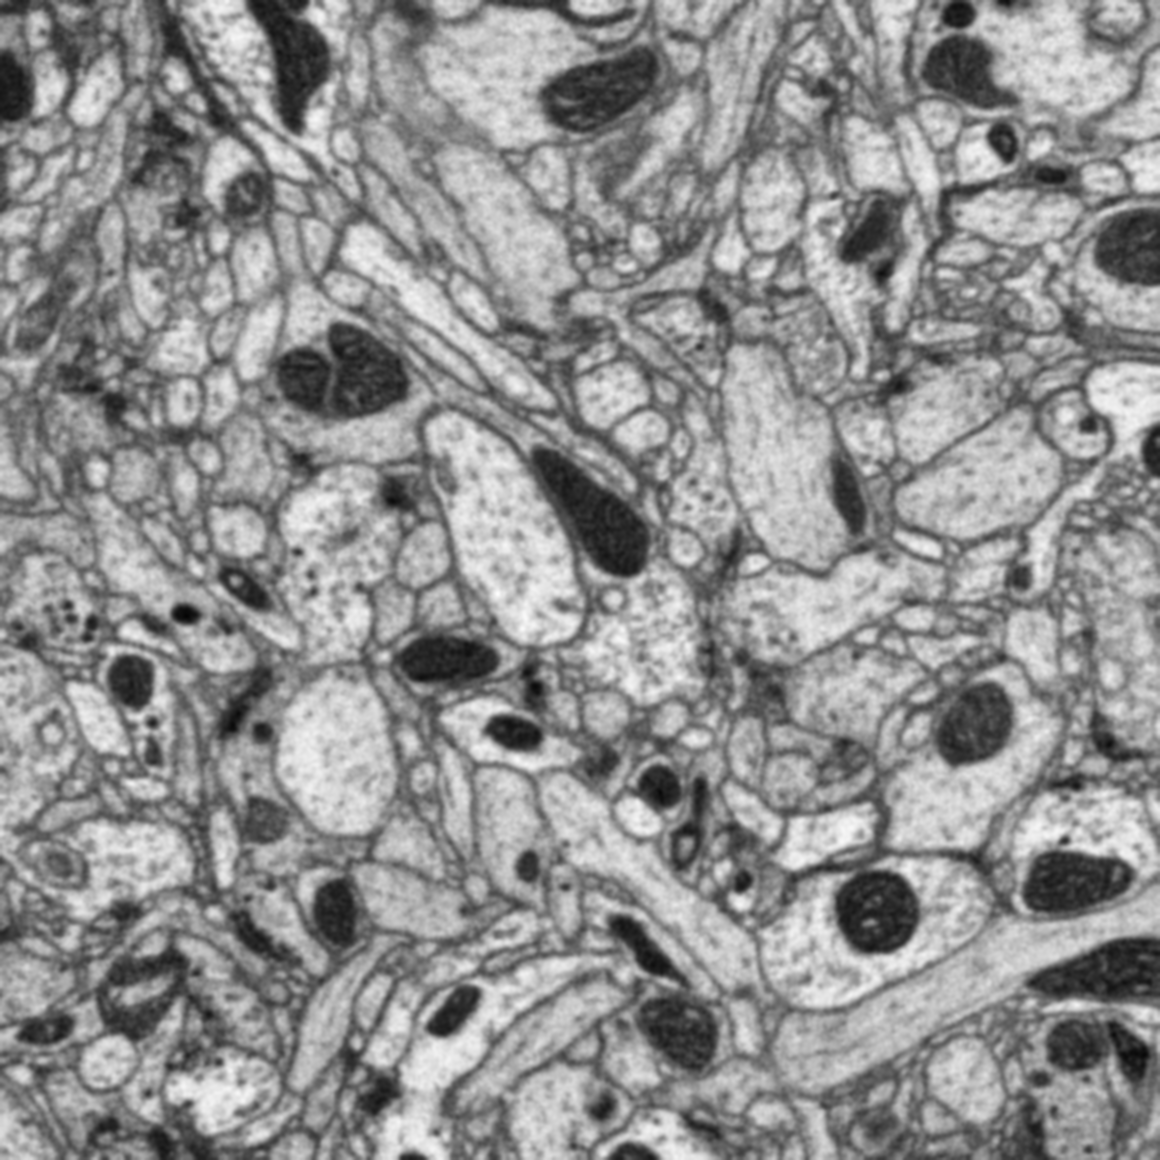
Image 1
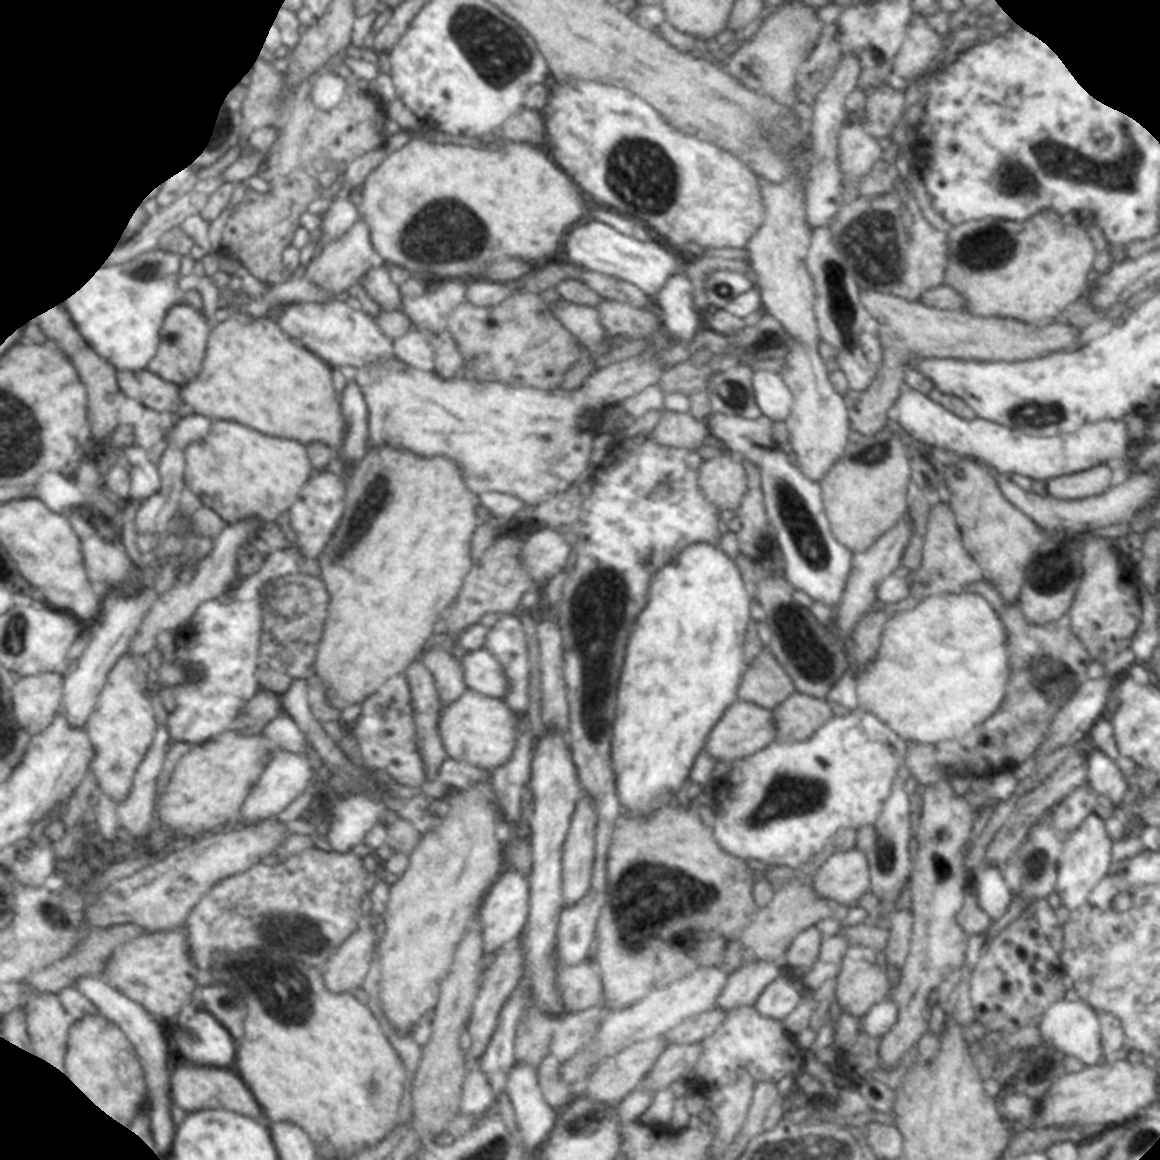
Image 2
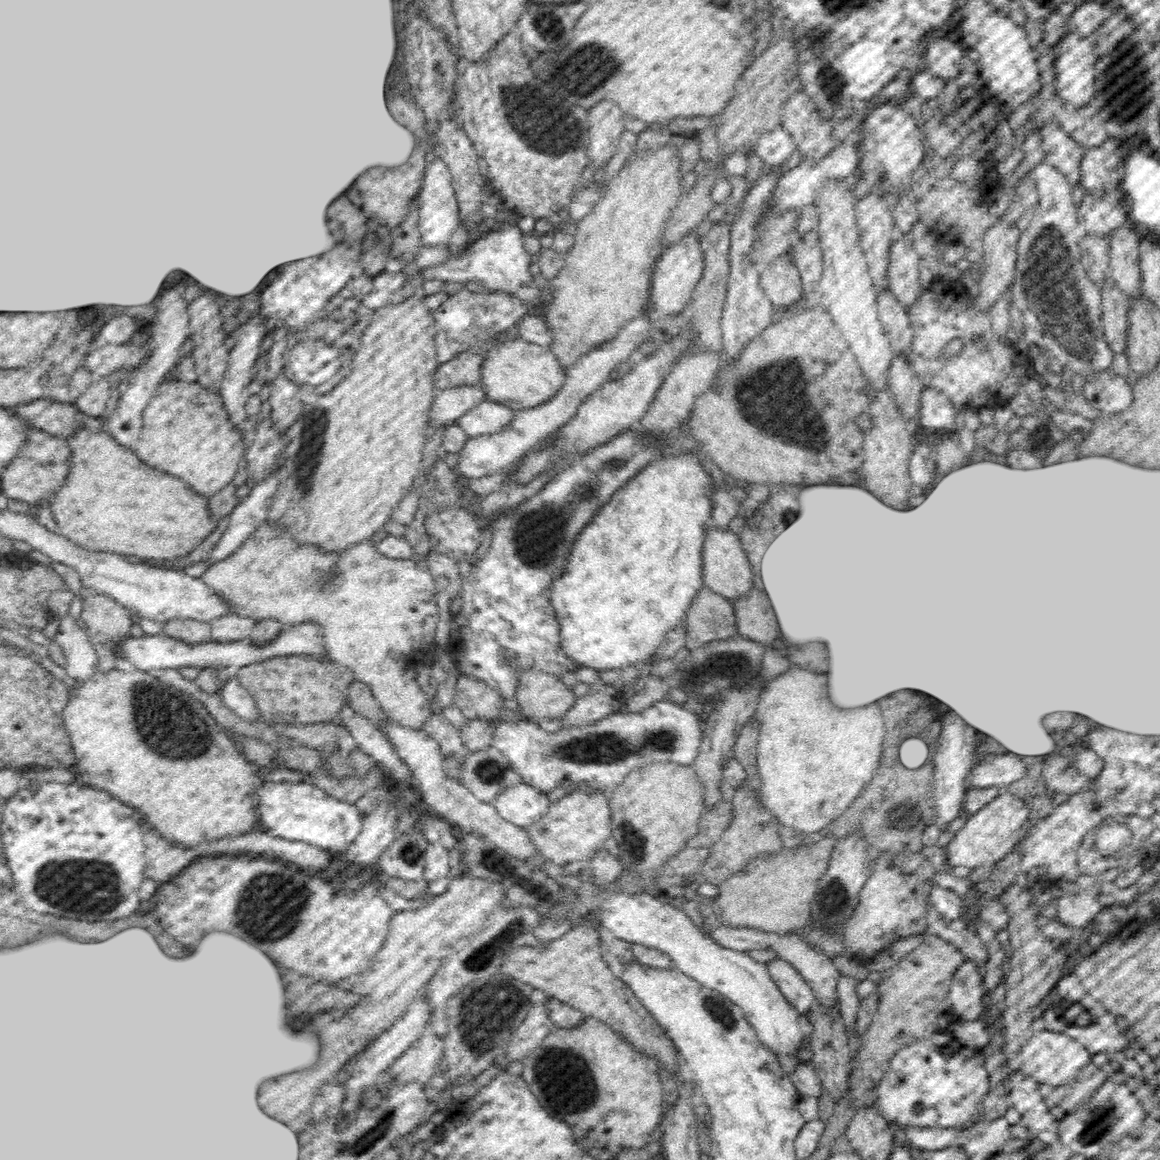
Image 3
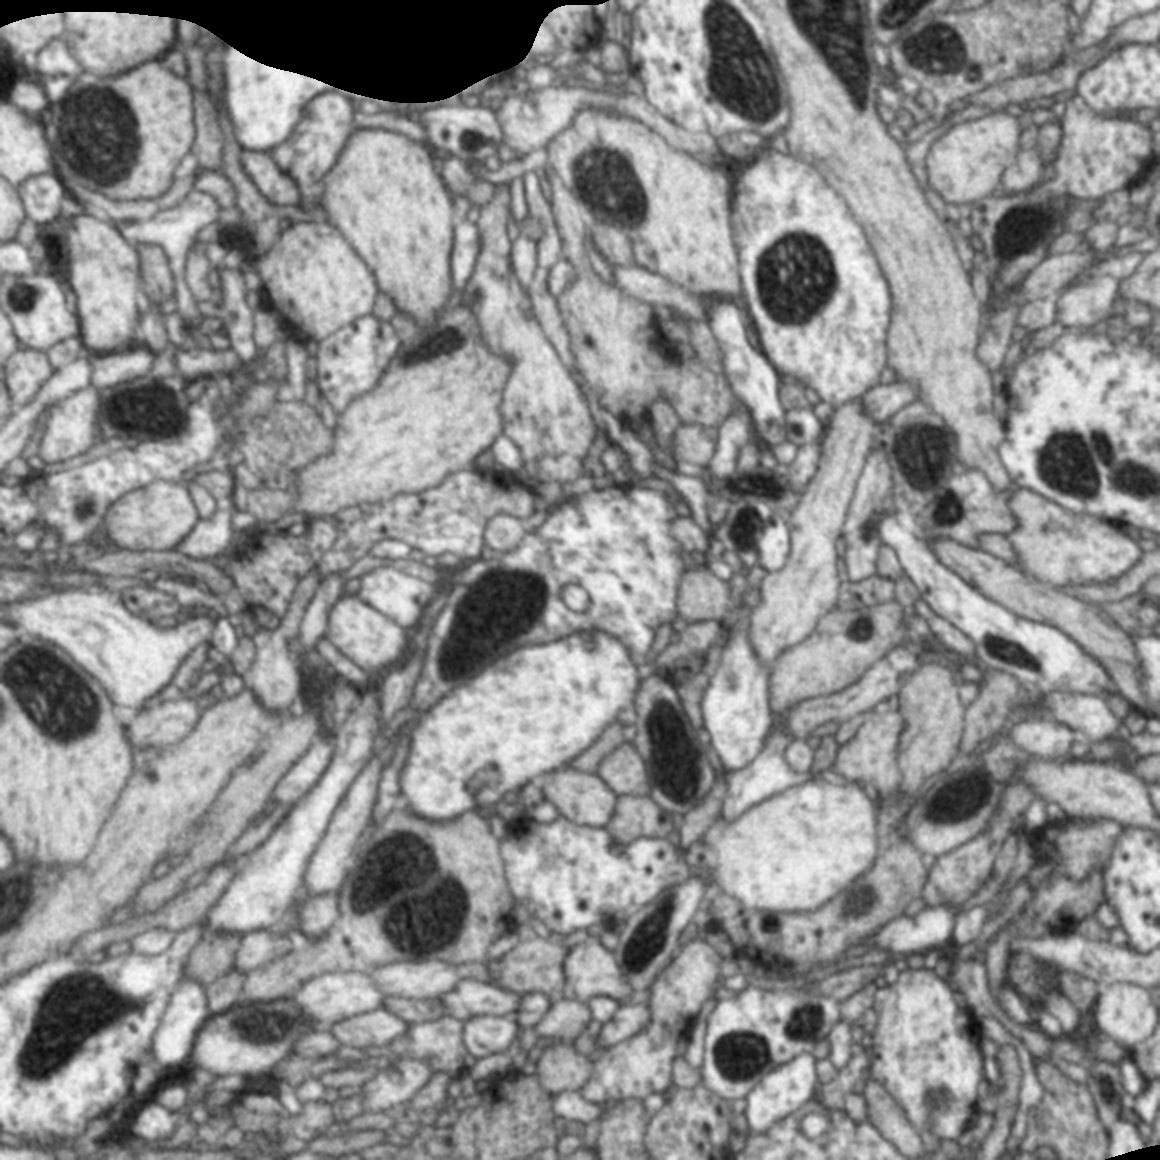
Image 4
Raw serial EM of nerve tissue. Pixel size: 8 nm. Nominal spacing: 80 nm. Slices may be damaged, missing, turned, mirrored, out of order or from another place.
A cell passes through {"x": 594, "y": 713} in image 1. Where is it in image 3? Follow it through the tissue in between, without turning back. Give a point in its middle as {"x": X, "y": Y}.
{"x": 539, "y": 693}

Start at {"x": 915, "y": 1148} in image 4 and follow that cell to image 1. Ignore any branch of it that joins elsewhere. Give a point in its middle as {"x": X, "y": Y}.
{"x": 66, "y": 811}

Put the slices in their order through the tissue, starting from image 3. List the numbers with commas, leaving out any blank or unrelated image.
3, 2, 1, 4

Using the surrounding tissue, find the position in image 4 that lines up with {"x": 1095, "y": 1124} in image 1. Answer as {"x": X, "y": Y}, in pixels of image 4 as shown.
{"x": 1013, "y": 10}

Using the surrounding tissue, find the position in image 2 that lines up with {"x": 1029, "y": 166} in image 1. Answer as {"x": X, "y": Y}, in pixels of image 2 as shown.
{"x": 9, "y": 593}

